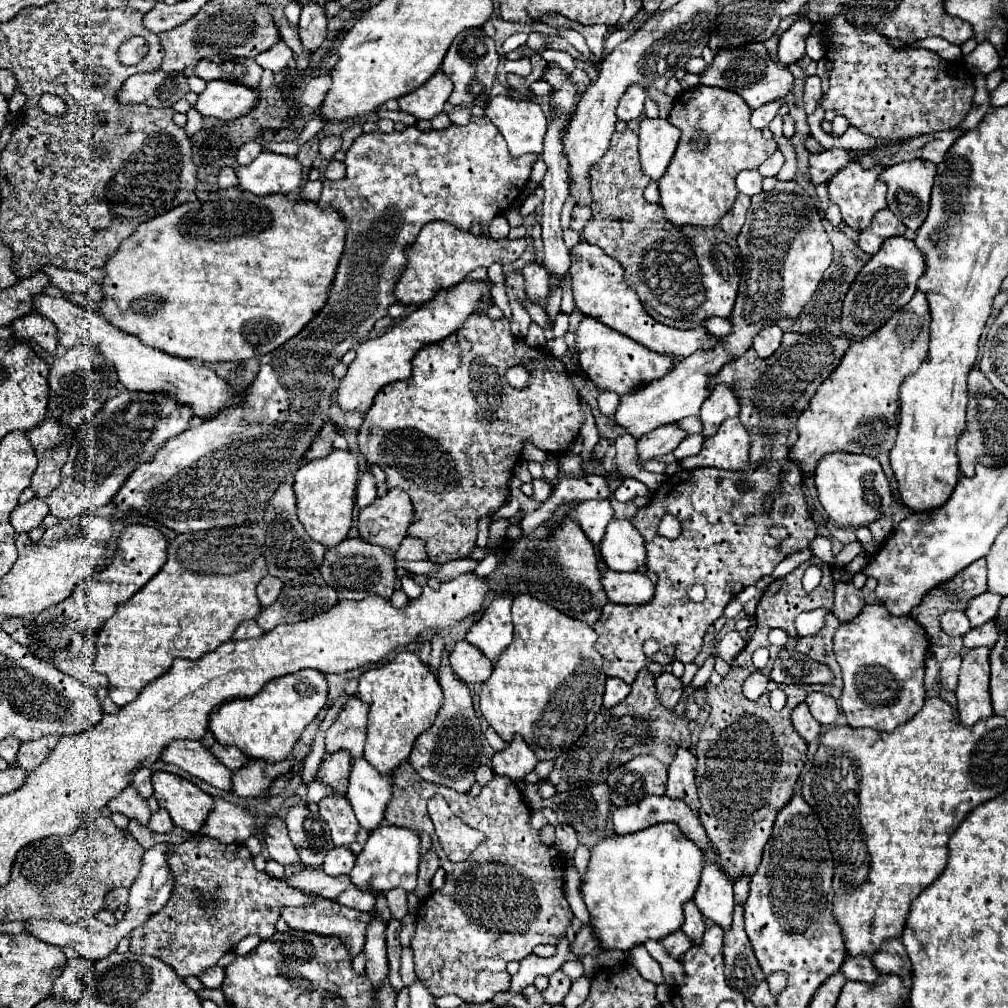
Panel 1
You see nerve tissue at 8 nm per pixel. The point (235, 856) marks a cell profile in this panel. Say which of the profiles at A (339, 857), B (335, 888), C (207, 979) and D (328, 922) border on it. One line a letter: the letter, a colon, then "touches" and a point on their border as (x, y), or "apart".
A: apart
B: touches (299, 889)
C: touches (205, 969)
D: touches (296, 906)

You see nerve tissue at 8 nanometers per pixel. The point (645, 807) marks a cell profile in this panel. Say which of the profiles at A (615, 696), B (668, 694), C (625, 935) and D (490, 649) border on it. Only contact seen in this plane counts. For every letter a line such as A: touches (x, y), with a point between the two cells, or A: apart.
A: apart
B: apart
C: touches (661, 823)
D: apart

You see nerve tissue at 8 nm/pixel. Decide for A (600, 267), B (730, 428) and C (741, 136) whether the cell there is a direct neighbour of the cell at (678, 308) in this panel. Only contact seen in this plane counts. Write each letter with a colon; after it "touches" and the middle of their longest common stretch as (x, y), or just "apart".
A: touches (620, 265)
B: apart
C: touches (695, 225)

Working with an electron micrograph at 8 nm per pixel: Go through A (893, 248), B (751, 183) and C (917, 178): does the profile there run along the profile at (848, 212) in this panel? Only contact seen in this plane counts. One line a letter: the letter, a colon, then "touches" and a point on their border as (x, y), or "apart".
A: apart
B: apart
C: touches (886, 185)

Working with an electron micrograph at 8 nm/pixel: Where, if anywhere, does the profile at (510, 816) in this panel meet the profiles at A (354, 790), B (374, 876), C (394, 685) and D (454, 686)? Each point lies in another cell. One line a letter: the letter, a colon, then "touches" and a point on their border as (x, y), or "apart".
A: touches (391, 794)
B: touches (403, 827)
C: touches (399, 765)
D: touches (434, 783)

